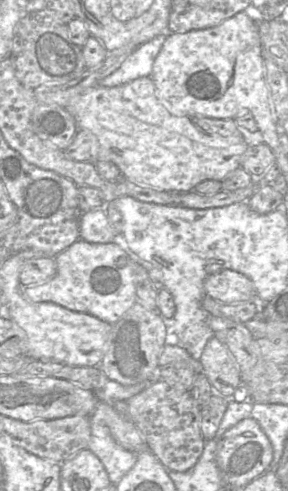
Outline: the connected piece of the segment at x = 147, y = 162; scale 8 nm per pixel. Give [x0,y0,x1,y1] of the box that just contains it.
[65,76,248,192]

